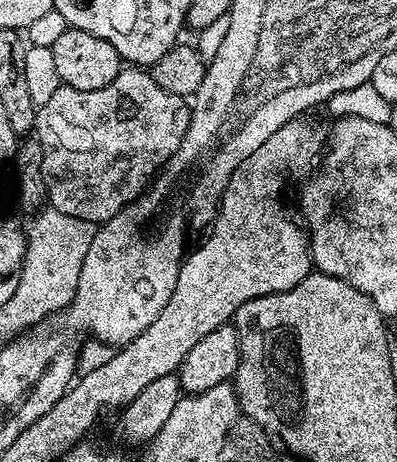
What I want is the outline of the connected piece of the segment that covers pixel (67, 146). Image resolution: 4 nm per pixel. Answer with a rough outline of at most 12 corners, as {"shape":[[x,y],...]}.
{"shape":[[124,68],[38,106],[46,200],[116,217],[181,147],[188,98]]}

